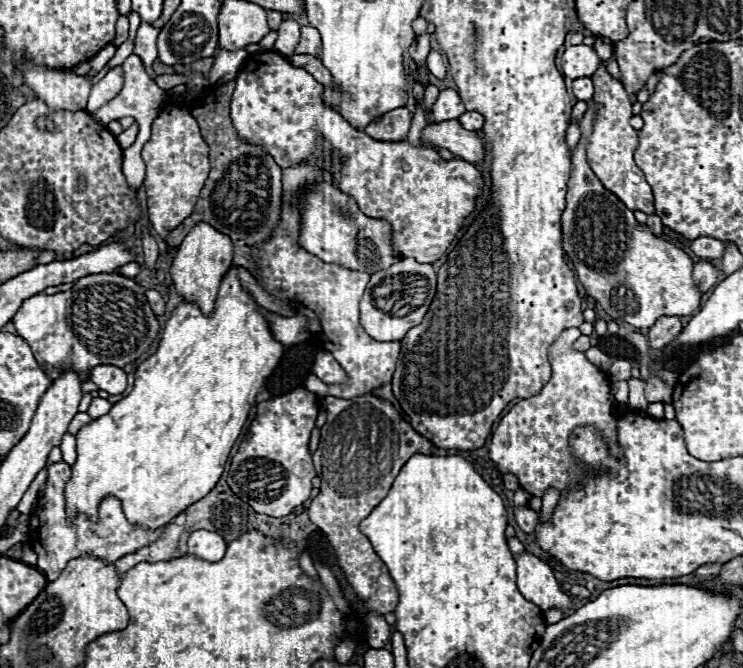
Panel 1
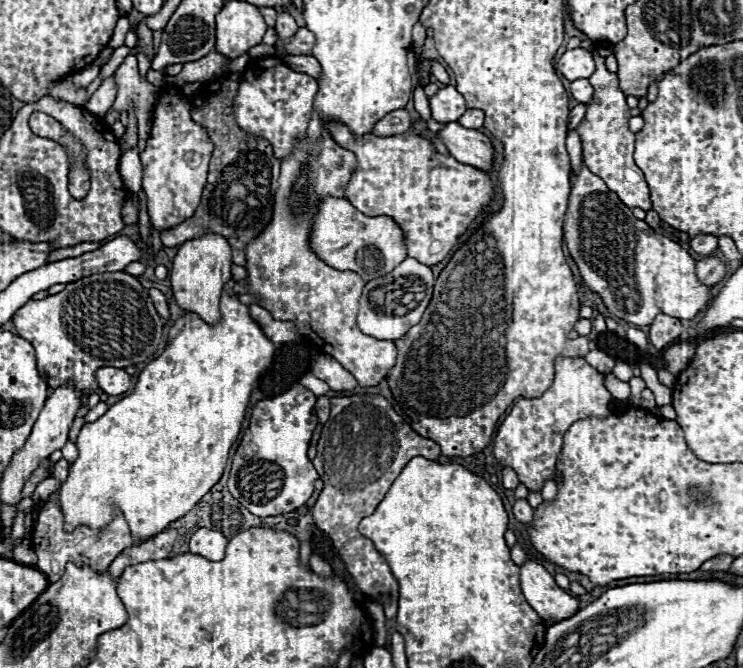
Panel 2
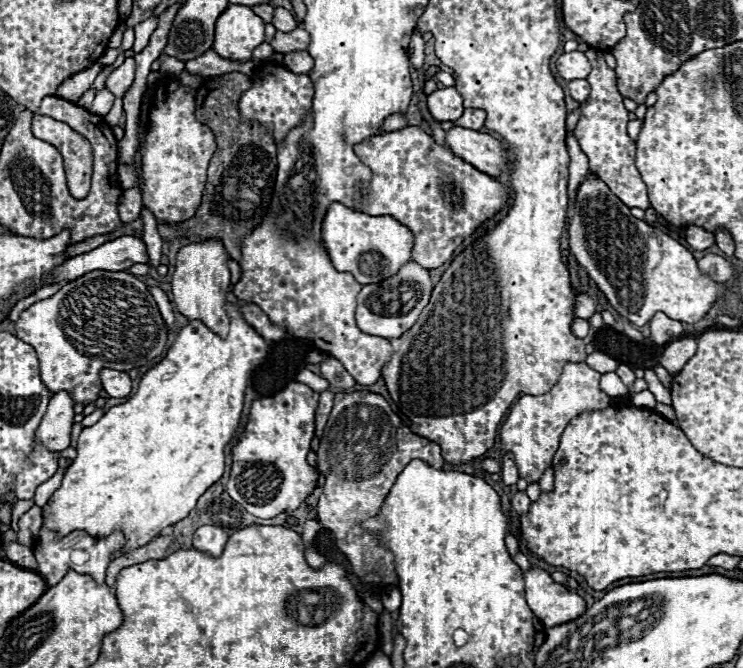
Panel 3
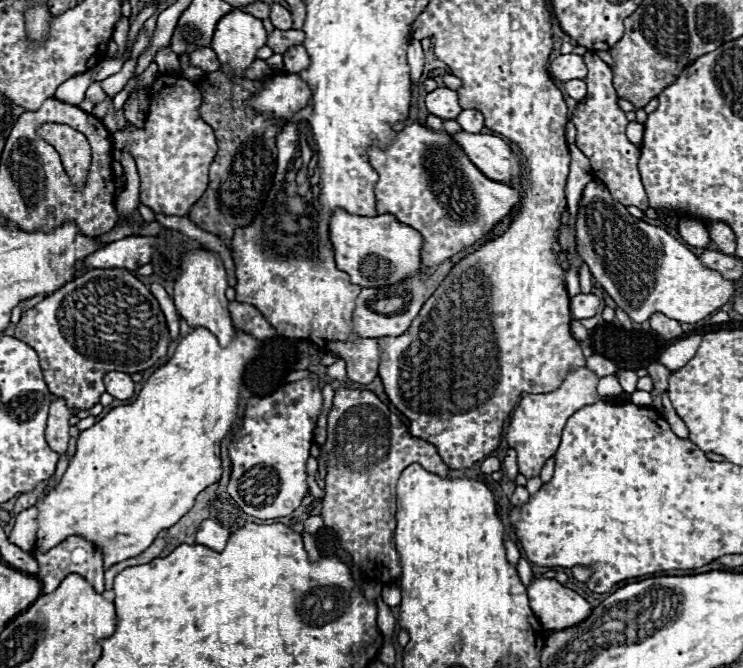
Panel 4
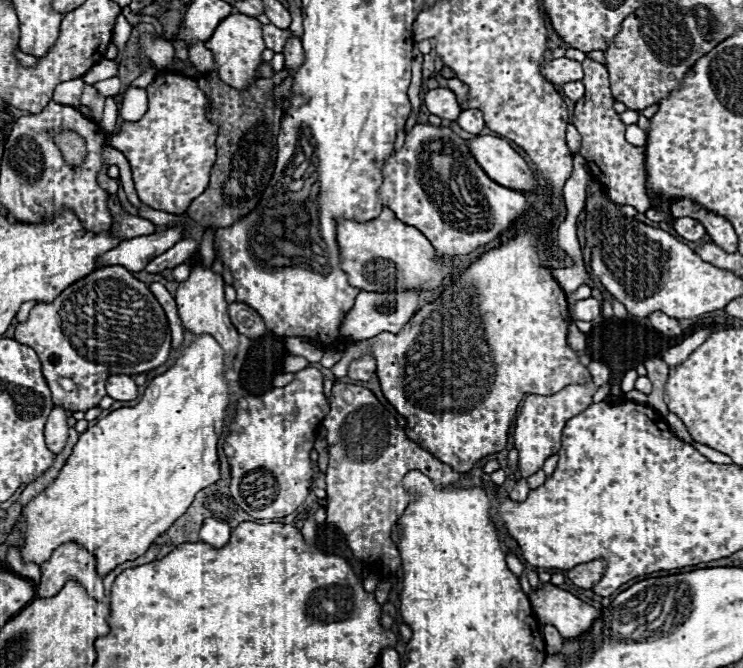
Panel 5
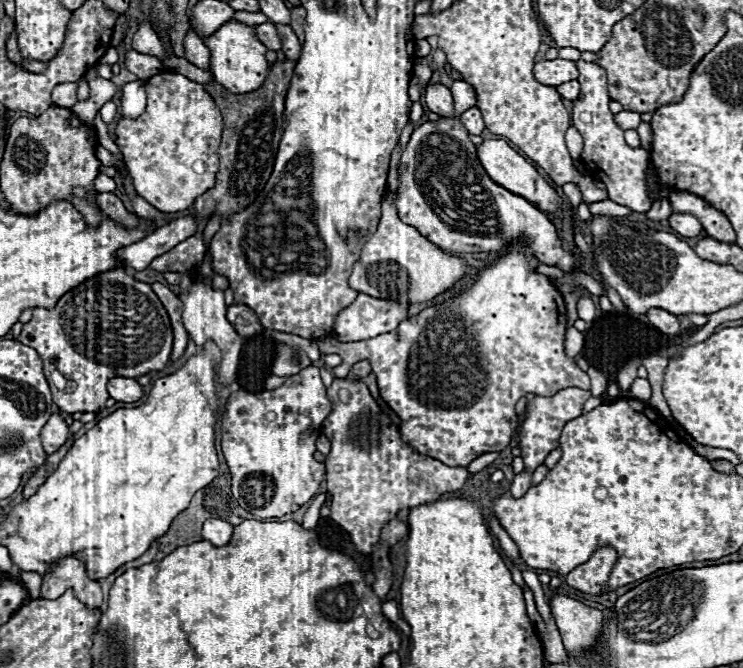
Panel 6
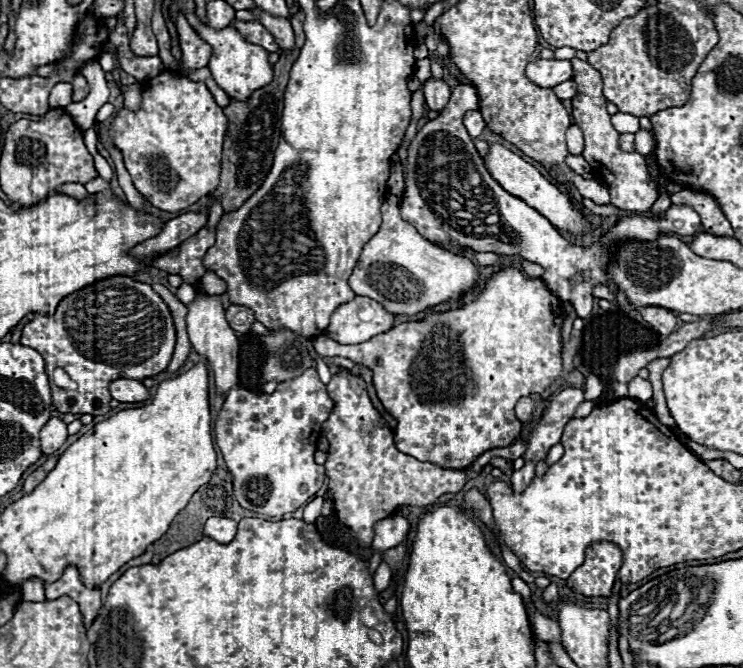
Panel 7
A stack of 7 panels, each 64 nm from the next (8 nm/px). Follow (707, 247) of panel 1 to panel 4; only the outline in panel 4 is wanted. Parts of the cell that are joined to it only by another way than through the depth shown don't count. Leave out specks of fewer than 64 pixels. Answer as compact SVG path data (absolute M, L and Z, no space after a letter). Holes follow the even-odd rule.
M680 220L680 236L694 248L706 248L710 244L710 234L706 226L698 220Z

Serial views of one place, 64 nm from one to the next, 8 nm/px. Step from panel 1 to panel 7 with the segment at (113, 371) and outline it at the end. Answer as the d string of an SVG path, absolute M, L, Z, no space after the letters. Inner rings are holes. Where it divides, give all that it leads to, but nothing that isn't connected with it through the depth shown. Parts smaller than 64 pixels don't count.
M118 378L110 382L110 394L118 402L142 402L148 398L148 388L140 380Z

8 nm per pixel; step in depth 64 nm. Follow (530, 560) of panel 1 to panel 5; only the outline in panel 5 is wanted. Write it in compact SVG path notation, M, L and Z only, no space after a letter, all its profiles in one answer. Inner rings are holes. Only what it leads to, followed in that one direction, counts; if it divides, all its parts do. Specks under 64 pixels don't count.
M546 582L538 590L532 590L530 602L540 624L556 626L562 638L580 636L598 618L596 608L582 602L574 594L554 586L552 582Z

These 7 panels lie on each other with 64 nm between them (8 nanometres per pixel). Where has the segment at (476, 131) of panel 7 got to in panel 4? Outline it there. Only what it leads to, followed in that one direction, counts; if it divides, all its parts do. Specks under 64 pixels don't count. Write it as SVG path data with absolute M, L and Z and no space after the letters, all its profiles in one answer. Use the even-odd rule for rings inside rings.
M462 110L456 122L462 126L462 130L474 132L474 134L478 134L484 128L484 116L478 110Z

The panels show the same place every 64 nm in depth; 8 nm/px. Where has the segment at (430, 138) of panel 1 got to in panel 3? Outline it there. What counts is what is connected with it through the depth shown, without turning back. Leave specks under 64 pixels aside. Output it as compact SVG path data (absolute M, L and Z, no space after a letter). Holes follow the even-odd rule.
M452 126L446 132L446 144L458 158L462 158L464 162L472 164L474 168L478 168L480 172L484 172L488 176L498 178L508 168L506 152L504 152L502 144L496 138L492 138L490 134Z

